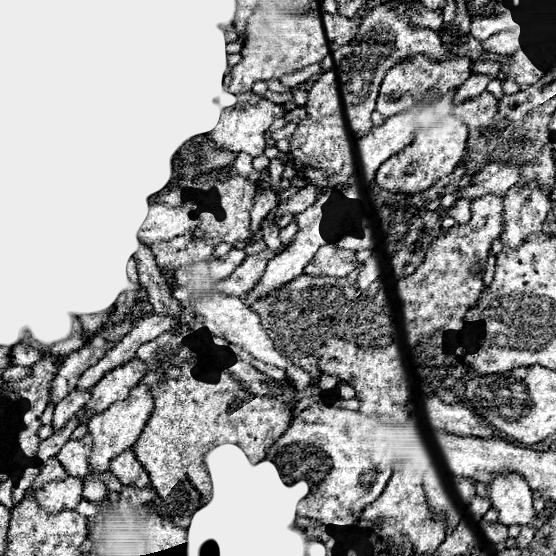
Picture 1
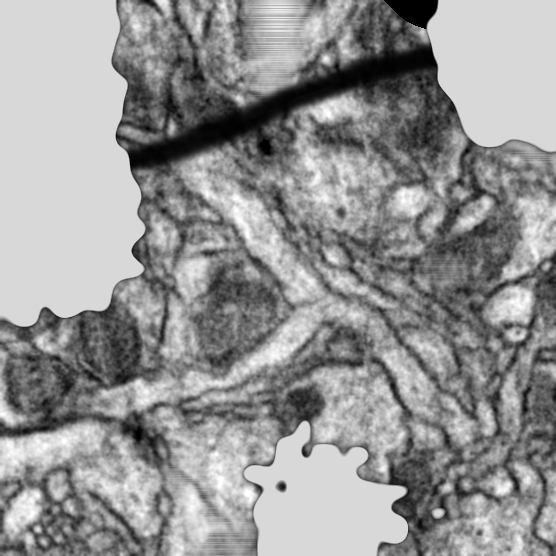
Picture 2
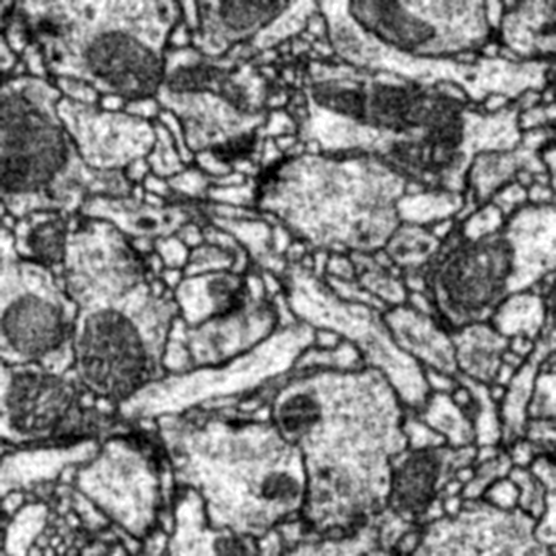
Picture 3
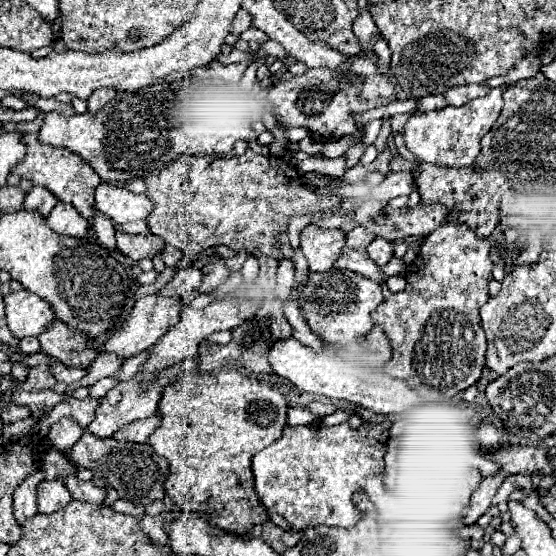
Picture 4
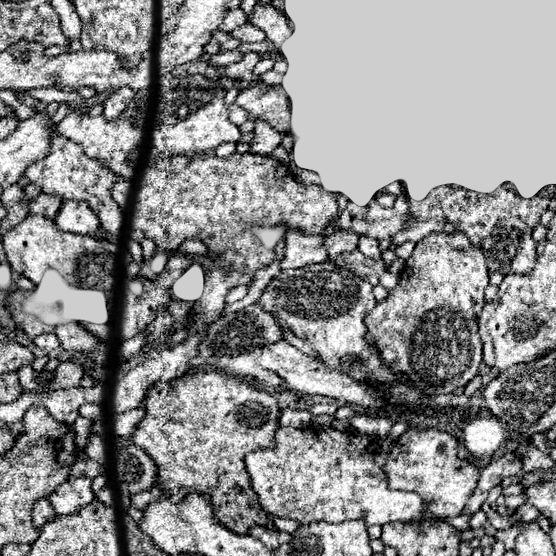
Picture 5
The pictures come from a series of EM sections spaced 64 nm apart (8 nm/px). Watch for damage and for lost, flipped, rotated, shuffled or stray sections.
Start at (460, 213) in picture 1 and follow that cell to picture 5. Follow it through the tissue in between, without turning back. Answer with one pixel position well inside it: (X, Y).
(370, 248)

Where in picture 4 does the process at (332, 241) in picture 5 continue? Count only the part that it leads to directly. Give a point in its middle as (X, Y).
(360, 238)

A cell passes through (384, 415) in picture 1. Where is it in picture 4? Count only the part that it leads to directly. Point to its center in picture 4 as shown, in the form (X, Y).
(378, 350)

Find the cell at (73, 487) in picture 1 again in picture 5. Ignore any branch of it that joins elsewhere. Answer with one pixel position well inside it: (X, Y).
(76, 494)

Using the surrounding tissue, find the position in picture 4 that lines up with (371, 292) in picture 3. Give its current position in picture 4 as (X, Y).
(184, 292)

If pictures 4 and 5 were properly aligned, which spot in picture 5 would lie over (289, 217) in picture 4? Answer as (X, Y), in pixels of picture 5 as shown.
(274, 216)

